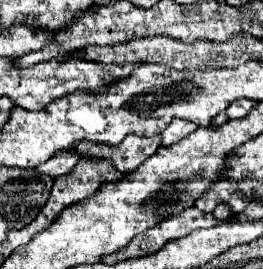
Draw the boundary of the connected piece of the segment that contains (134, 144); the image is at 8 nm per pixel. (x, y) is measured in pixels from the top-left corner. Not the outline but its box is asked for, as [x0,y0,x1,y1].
[73,136,161,174]

